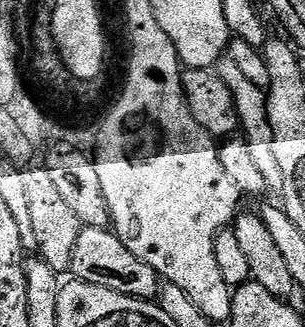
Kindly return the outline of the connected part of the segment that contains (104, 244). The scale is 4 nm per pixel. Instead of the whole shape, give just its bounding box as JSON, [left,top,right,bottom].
[74,226,161,300]

